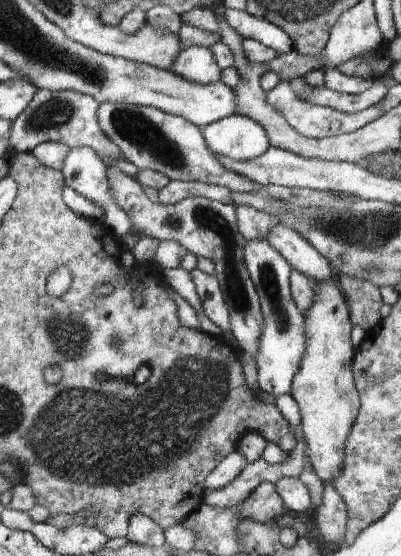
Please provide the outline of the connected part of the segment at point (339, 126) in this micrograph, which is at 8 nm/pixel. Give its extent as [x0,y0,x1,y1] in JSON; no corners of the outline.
[264,82,385,139]

